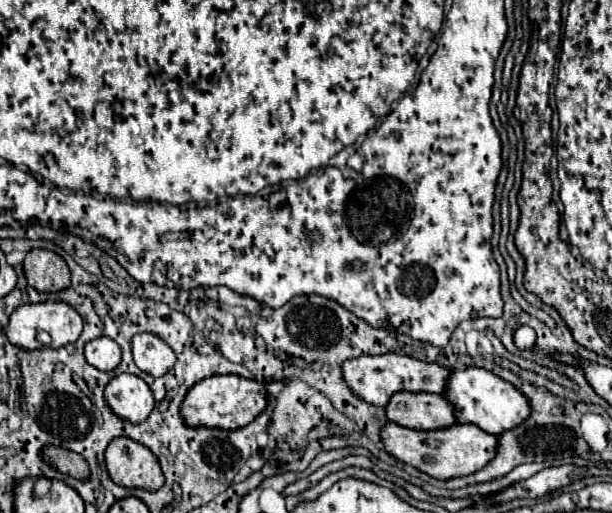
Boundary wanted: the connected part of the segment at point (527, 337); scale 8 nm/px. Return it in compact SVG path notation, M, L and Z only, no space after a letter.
M521 326L517 328L515 332L515 344L521 348L521 350L527 350L535 344L535 332L529 328L529 326Z

